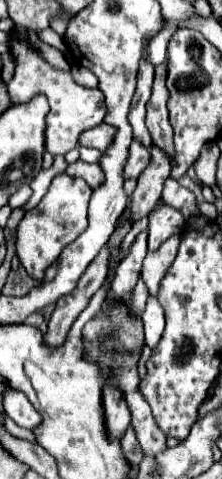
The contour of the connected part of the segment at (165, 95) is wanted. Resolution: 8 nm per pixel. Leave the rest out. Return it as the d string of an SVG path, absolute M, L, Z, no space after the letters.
M161 64L155 68L155 80L153 80L153 94L147 102L147 128L151 132L153 144L163 148L169 156L173 156L173 128L169 122L169 90L165 86L165 74L167 64Z

